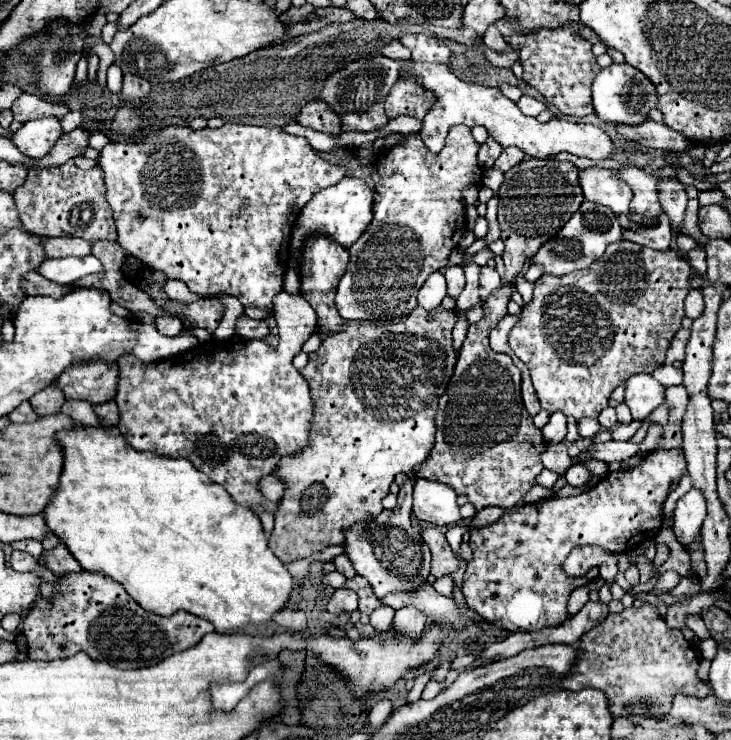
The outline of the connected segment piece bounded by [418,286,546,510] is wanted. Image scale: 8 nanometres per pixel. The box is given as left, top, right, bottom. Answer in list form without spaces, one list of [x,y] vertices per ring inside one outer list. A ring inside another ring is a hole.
[[[504,286],[500,292],[494,292],[484,304],[484,318],[476,324],[470,324],[468,336],[458,354],[454,376],[448,384],[448,390],[440,398],[440,408],[436,414],[438,432],[434,448],[428,460],[418,470],[420,478],[440,480],[448,484],[456,494],[466,494],[470,502],[476,506],[476,510],[486,506],[512,508],[536,484],[536,478],[544,468],[540,462],[540,454],[546,450],[546,446],[542,442],[540,428],[534,426],[532,416],[524,408],[520,396],[520,380],[522,380],[520,370],[514,366],[510,356],[498,354],[488,346],[490,330],[508,314],[506,304],[510,294],[512,290],[508,286]]]

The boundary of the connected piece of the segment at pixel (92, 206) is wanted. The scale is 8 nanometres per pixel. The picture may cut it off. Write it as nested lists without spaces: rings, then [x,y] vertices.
[[[74,160],[58,168],[32,168],[26,182],[16,190],[16,208],[22,226],[40,236],[76,236],[90,242],[116,240],[112,208],[104,196],[102,170],[80,170]]]

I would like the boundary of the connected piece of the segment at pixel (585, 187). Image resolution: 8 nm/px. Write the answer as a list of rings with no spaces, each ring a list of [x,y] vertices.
[[[598,166],[588,168],[588,172],[580,174],[580,186],[586,200],[602,204],[602,206],[606,204],[608,208],[612,208],[616,216],[620,214],[630,216],[632,190],[610,170],[606,172],[606,168],[598,168]]]

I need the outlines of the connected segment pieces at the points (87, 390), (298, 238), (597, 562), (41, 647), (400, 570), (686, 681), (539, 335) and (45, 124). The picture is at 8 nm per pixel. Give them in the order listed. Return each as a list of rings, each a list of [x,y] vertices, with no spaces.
[[[106,362],[76,364],[66,368],[54,382],[66,400],[88,400],[92,404],[108,402],[116,396],[118,366]]]
[[[342,178],[338,184],[324,188],[320,192],[316,192],[316,196],[302,208],[300,212],[300,228],[292,234],[292,266],[298,270],[298,252],[306,240],[306,236],[318,232],[324,236],[330,236],[332,240],[340,242],[342,246],[352,246],[362,232],[366,230],[366,226],[372,222],[372,202],[374,202],[374,190],[362,180],[362,178]]]
[[[580,546],[568,554],[562,568],[570,577],[582,577],[592,567],[598,567],[602,580],[606,584],[614,584],[618,574],[616,562],[618,562],[616,554],[604,552],[602,548],[596,548],[596,546]]]
[[[80,572],[80,574],[66,574],[60,578],[60,590],[52,600],[38,600],[34,602],[32,610],[24,618],[24,636],[28,640],[28,658],[32,660],[54,660],[54,658],[68,658],[74,656],[78,650],[84,650],[92,660],[108,660],[108,664],[116,668],[124,666],[152,666],[158,664],[162,658],[172,656],[178,650],[186,650],[200,642],[208,632],[214,632],[212,622],[206,618],[194,616],[190,612],[176,612],[168,618],[158,616],[154,612],[144,610],[136,604],[122,584],[108,580],[104,574],[96,572]]]
[[[412,480],[400,486],[398,506],[394,510],[384,510],[380,516],[370,518],[364,524],[354,524],[350,530],[346,530],[346,554],[352,560],[356,572],[372,584],[374,596],[378,600],[392,592],[416,590],[430,576],[430,550],[410,524],[412,486]]]
[[[642,604],[606,616],[596,628],[582,636],[578,662],[562,688],[582,690],[598,688],[608,696],[614,716],[650,716],[658,718],[668,712],[668,692],[680,688],[684,694],[704,698],[710,684],[698,678],[698,658],[682,632],[666,626],[654,604]]]
[[[632,242],[610,244],[590,270],[566,276],[544,274],[534,284],[532,300],[522,308],[516,326],[510,330],[510,346],[528,366],[542,408],[548,414],[562,412],[574,420],[598,418],[602,408],[608,406],[612,390],[620,382],[626,382],[640,372],[650,374],[664,364],[670,340],[684,318],[684,298],[690,290],[688,276],[690,264],[684,256],[674,250],[660,252]]]
[[[50,116],[50,118],[38,118],[38,120],[26,122],[18,132],[14,132],[12,142],[22,154],[30,158],[40,158],[50,152],[52,144],[60,136],[62,136],[60,120]]]

